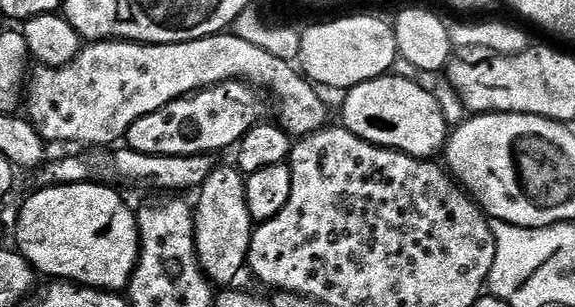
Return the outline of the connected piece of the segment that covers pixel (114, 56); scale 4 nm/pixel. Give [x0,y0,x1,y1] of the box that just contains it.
[25,32,329,148]

